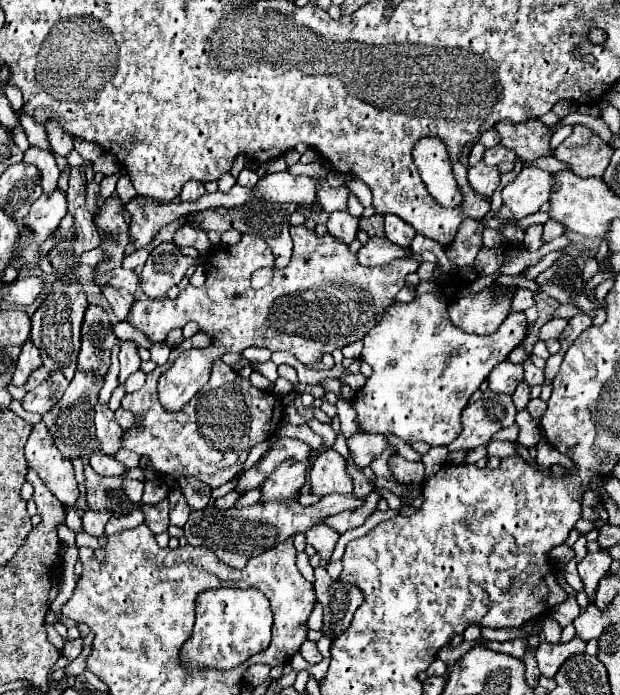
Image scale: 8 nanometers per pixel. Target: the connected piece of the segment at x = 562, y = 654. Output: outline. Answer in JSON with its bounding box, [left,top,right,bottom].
[536,639,586,677]

